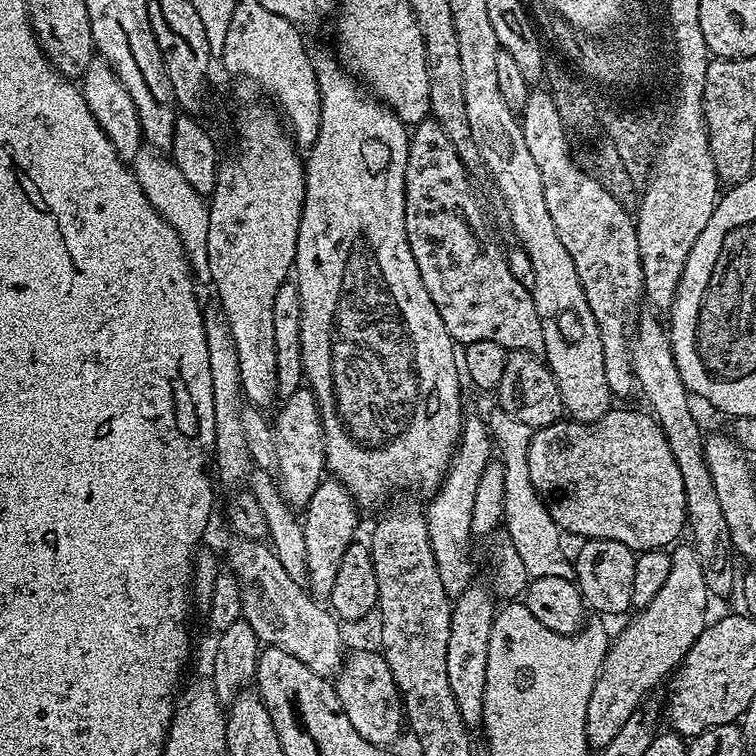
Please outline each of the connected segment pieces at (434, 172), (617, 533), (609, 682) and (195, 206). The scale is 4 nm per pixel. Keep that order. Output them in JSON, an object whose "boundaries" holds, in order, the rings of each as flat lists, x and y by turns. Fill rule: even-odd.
{"boundaries":[[[431,118,411,129,406,158,406,238,410,242,410,250,414,254,414,262,418,266,418,274,422,274,422,286,426,286,426,294,430,294,430,302,438,306,438,314,442,314,442,322,446,322,446,330,452,335,457,345,470,342,498,342,509,350,523,350,533,354,544,351,542,338,542,322,538,318,538,310,534,306,531,291,514,274,510,274,510,266,505,249,496,245,492,232,488,229,488,220,480,209,480,200,468,181,469,169,465,168,462,158,458,158,458,150,454,150,454,142,446,138,442,126]],[[613,406,601,420,582,426,581,421,571,418,561,418,556,423,545,428,535,429,532,433,532,441,529,450,530,479,543,496,544,503,548,505,550,517,560,528,561,533,589,540,613,540,622,542,632,552,637,554,649,552,655,548,667,549,675,545,681,539,680,535,685,535,688,522,688,507,686,506,686,490,682,486,682,474,678,470,678,462,674,462,674,454,670,454,670,442,666,442,666,434,660,429,659,422,655,416,647,411,635,412,632,408,619,408]],[[680,542,671,549,670,555,670,578,666,578,662,590,658,590,658,594,654,594,649,604,635,613,636,617,617,636,615,633,614,639,608,645,606,658,600,664,594,690,590,690,590,702,586,702,586,738,591,749,599,750,610,744,622,725,629,720,630,714,634,714,638,705,651,693,648,691,658,687,664,679,665,683,679,669,681,660,686,658,686,654,692,649,694,642,698,642,702,630,706,627,710,593,698,554,691,543]],[[142,150,130,162,130,167,136,176,138,186,142,186,142,194,146,194,150,206,156,209,161,218,179,234,193,273,197,277,207,278,210,274,206,250,206,238,210,234,209,201,186,182,185,175,175,165,175,162,159,151]]]}

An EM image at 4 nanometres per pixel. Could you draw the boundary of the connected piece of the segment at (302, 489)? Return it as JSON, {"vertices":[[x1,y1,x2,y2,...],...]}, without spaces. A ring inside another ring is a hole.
{"vertices":[[301,386,296,393,290,394,288,399,279,405,280,413,276,416,276,422,271,425,272,438,276,447,275,475,278,477,279,494,289,505,303,506,308,499,318,490,321,480,325,479,324,466,324,432,320,429,320,411,316,408,316,399,307,387]]}

